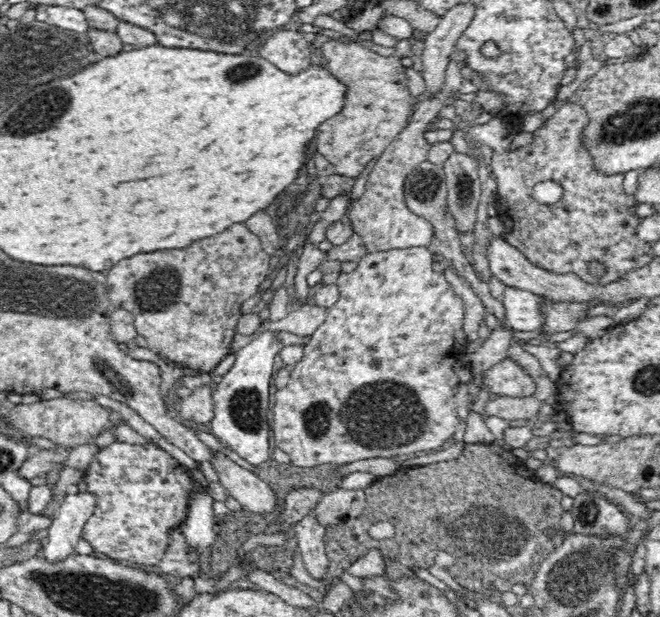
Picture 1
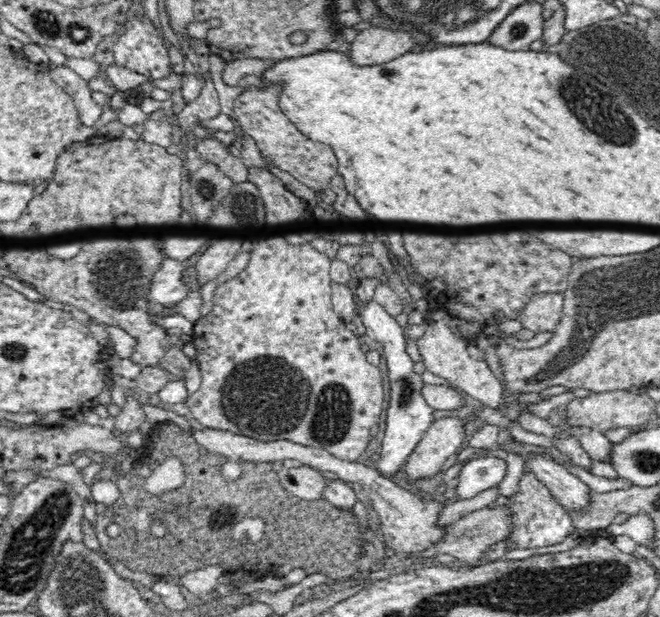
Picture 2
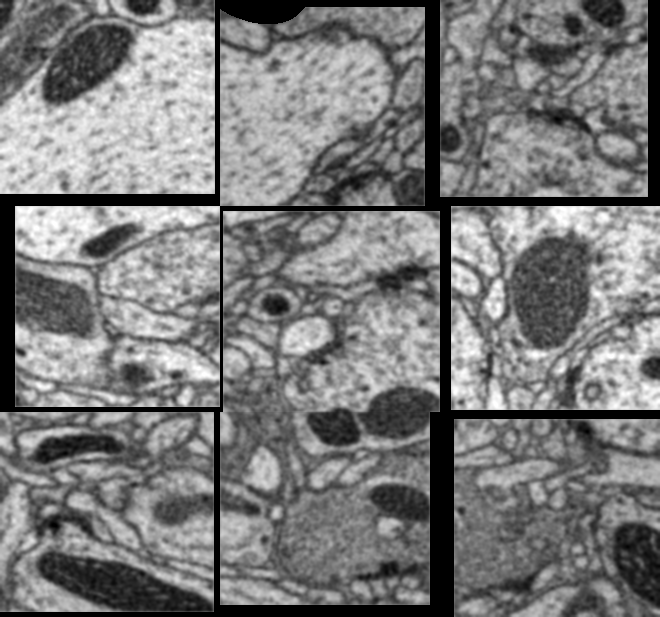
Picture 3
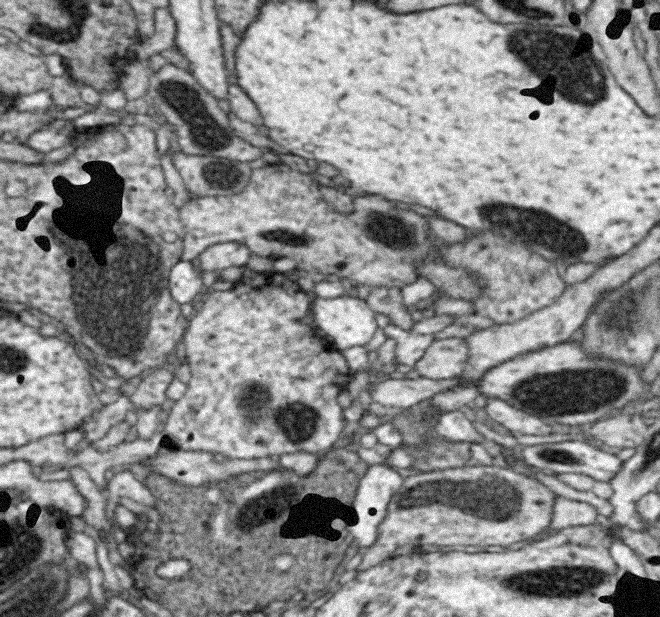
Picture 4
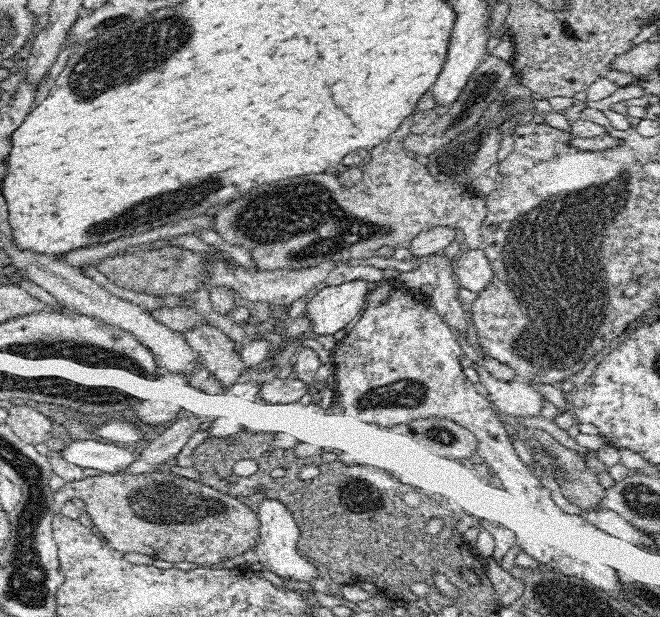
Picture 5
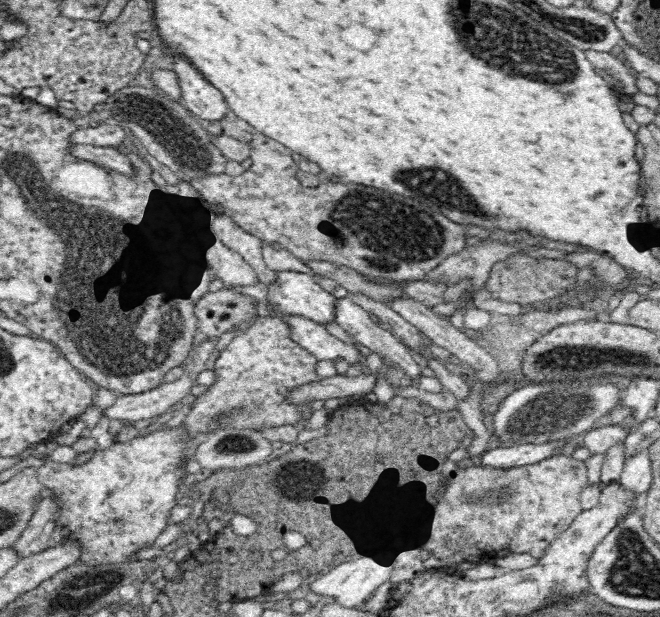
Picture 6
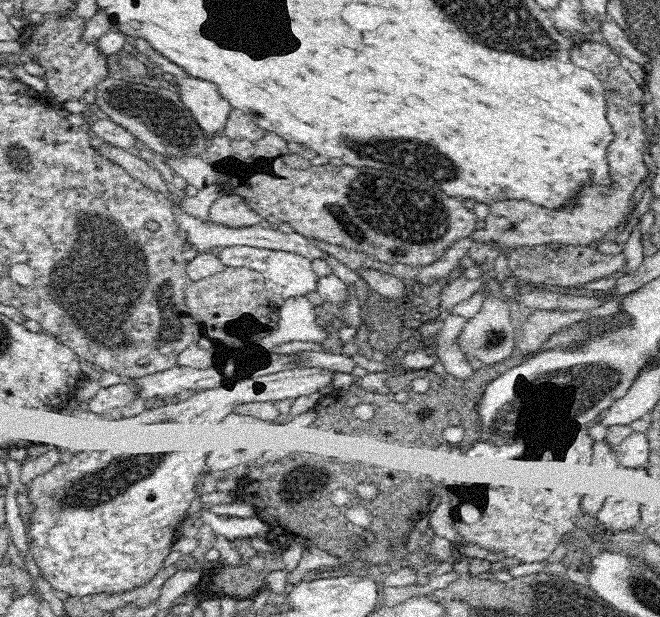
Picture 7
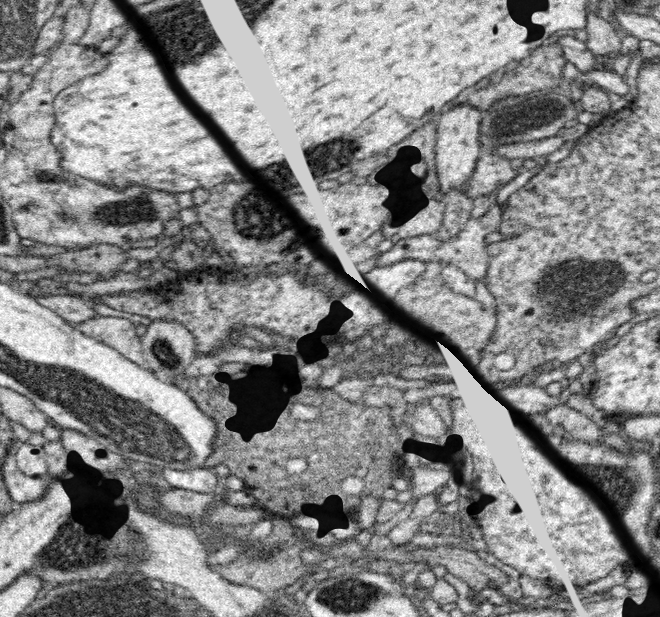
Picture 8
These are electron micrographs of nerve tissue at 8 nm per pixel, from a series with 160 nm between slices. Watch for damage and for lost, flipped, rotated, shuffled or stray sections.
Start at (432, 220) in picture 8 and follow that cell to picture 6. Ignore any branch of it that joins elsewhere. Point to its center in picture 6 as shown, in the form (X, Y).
(249, 247)

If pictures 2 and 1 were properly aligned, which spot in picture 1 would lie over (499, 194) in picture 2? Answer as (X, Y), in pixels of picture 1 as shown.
(167, 175)

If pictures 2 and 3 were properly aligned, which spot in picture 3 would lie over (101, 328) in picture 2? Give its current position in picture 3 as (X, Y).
(565, 348)

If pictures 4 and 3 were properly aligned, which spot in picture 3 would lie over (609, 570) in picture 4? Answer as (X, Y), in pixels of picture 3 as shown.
(48, 559)

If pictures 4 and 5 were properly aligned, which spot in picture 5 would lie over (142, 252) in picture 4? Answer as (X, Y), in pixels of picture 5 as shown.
(524, 241)

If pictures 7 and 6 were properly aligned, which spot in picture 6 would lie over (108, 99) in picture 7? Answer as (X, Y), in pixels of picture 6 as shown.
(107, 108)

